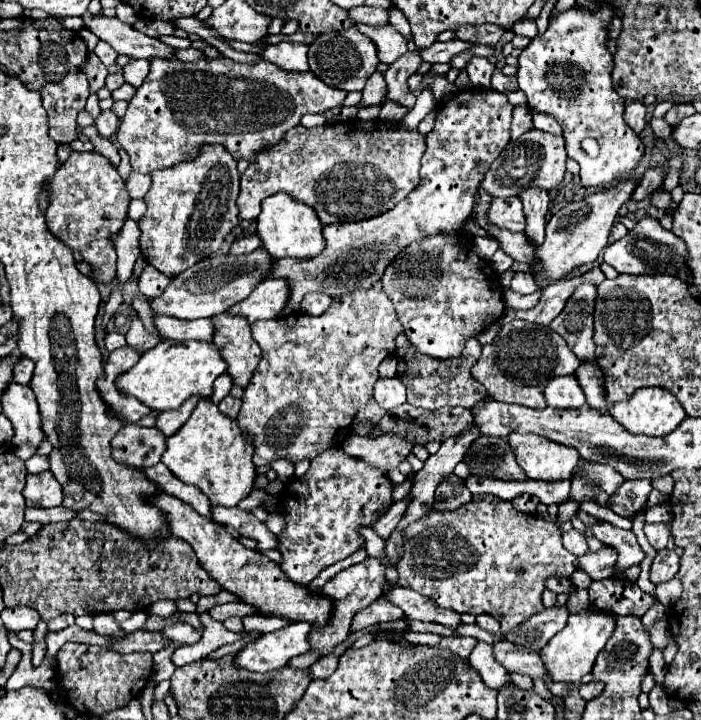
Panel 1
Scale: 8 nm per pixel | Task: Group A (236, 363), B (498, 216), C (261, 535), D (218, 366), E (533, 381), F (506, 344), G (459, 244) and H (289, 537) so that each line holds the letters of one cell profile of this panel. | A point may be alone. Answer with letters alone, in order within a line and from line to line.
A
B
C
D
E F
G
H

